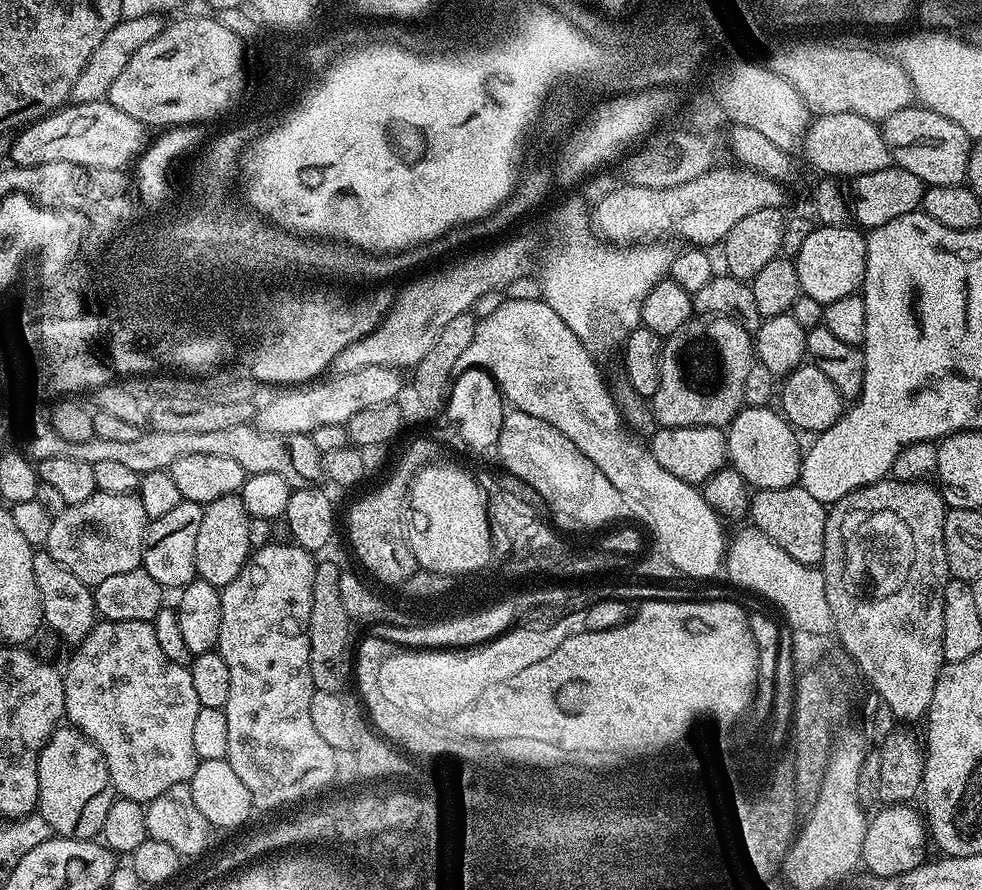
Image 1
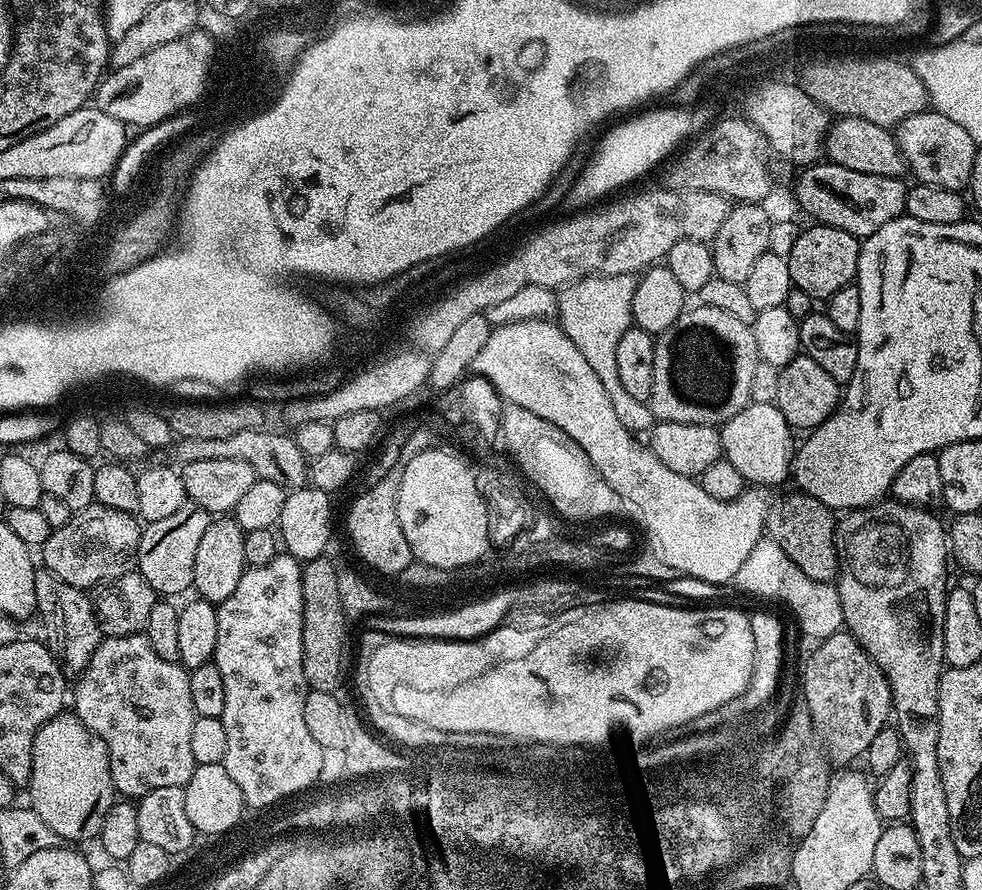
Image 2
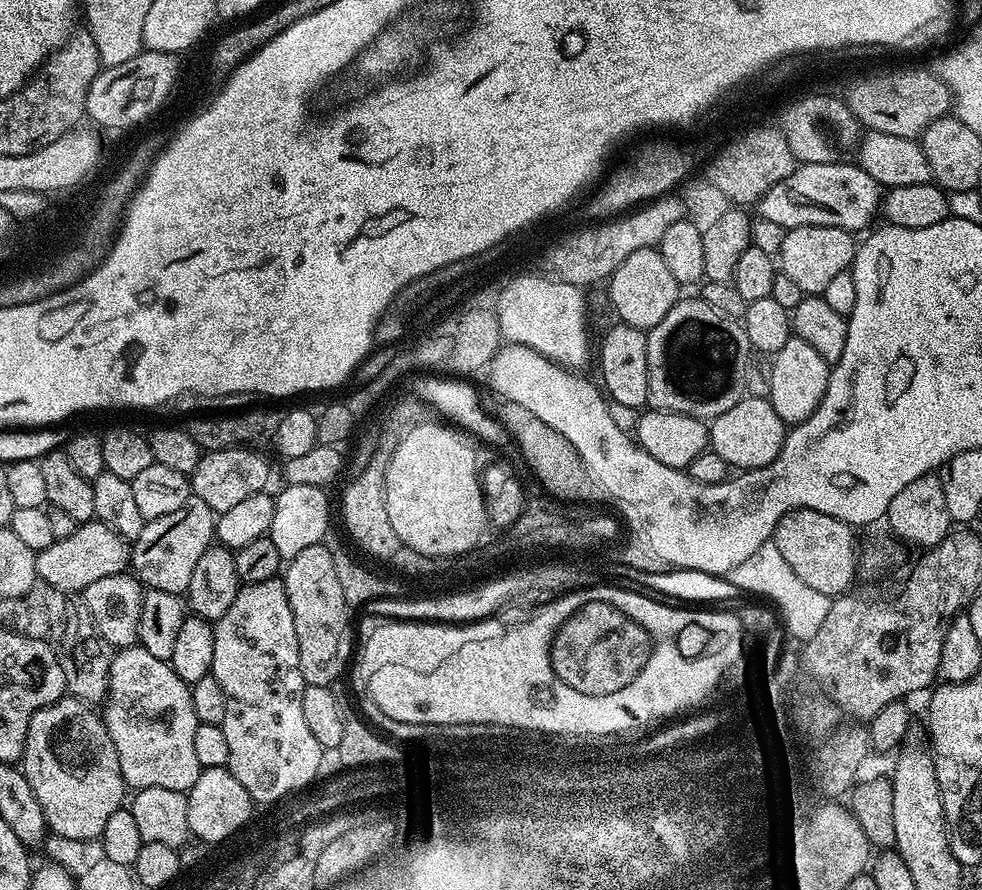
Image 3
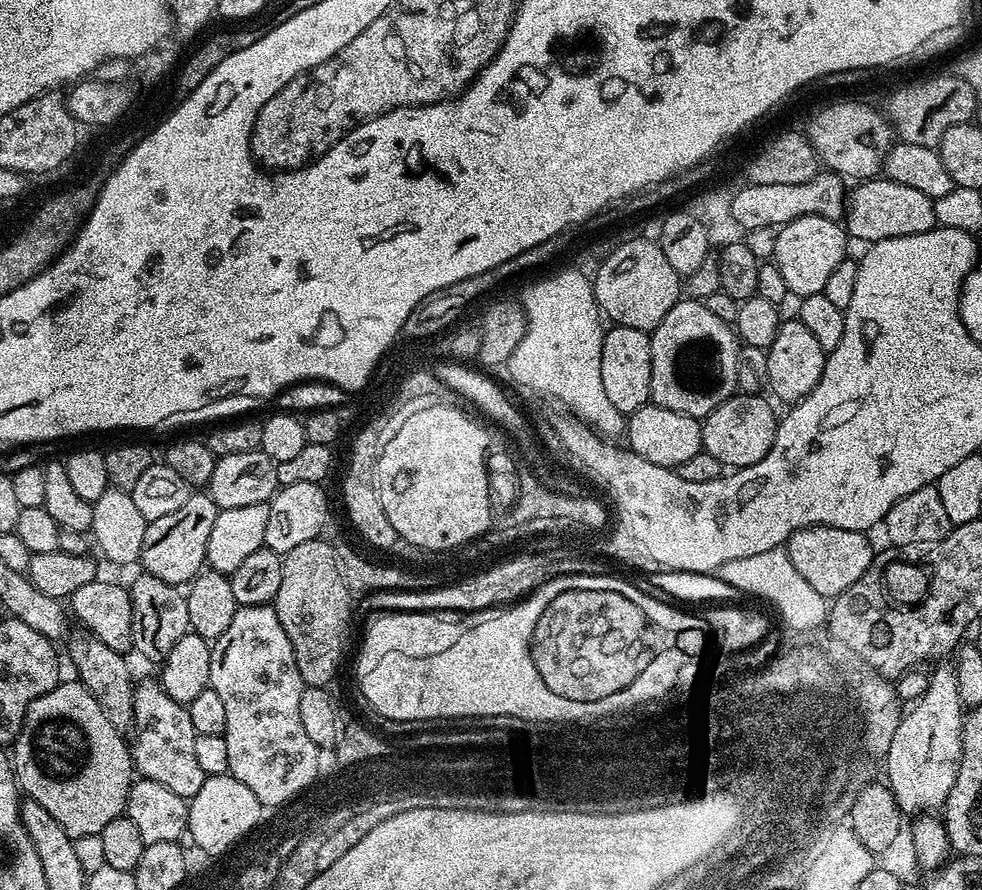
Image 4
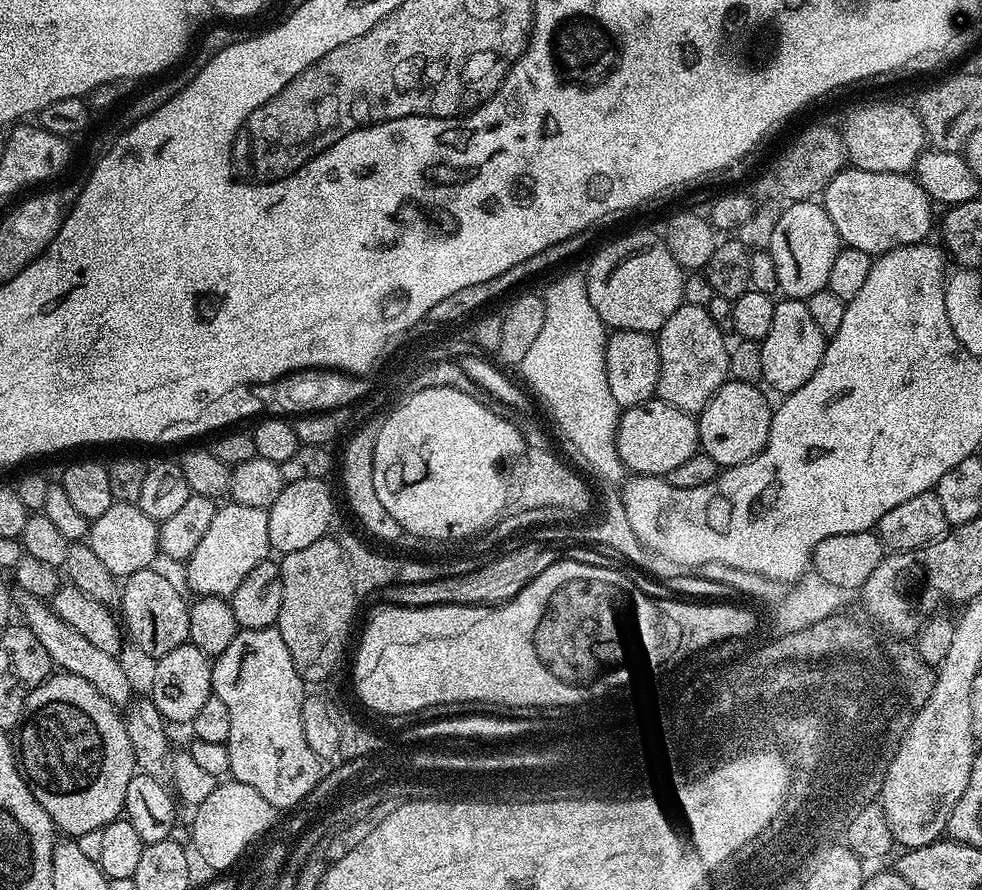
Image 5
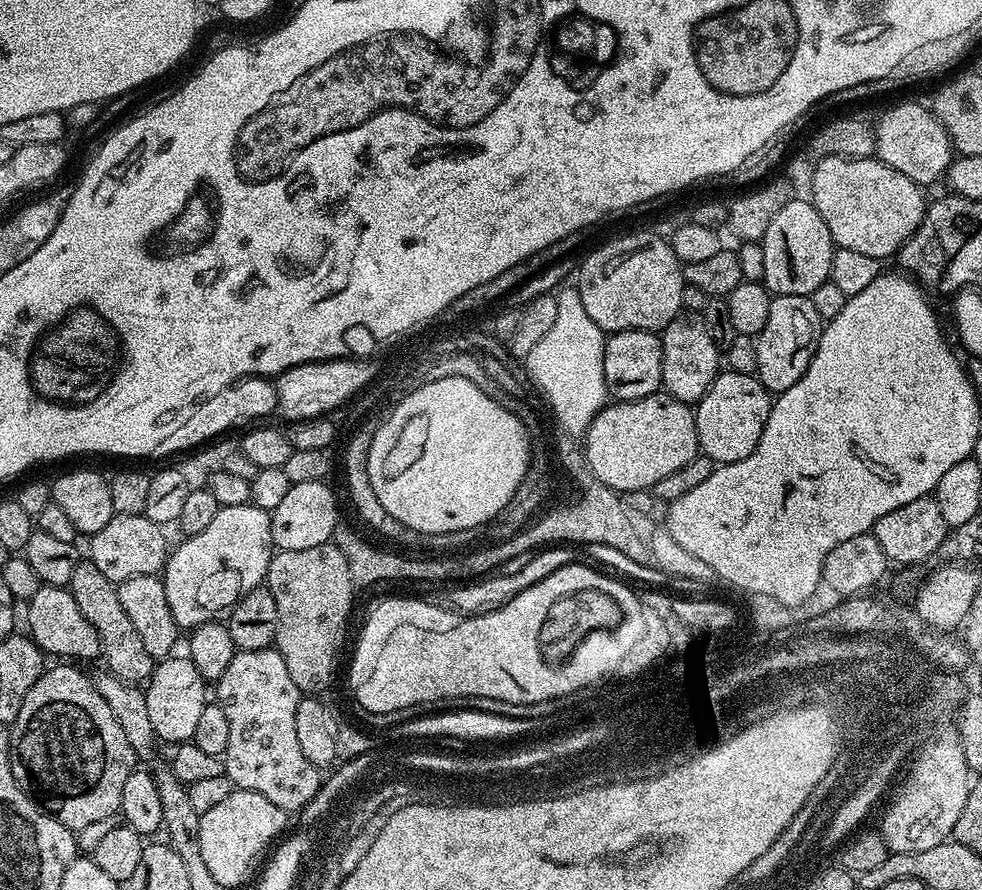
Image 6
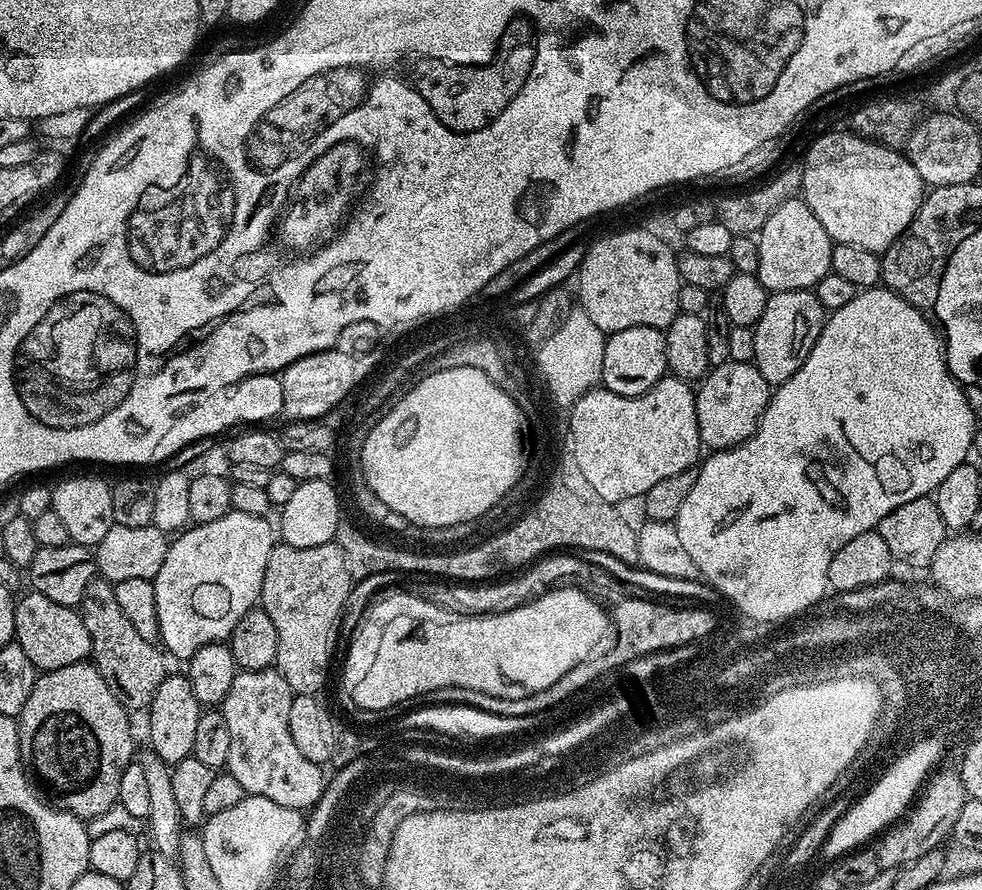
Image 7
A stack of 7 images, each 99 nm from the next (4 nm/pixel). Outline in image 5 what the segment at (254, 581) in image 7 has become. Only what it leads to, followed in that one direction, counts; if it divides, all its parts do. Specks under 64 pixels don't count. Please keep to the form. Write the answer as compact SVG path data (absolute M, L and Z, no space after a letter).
M225 503L217 507L214 522L210 522L202 542L194 546L194 554L186 561L188 567L188 584L196 591L197 597L222 596L230 598L238 586L242 586L246 574L254 570L263 560L269 559L272 543L268 514L263 508Z

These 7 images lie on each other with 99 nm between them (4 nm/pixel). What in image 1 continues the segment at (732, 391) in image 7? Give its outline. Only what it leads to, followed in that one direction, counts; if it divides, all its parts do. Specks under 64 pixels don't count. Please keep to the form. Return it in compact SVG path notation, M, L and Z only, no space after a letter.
M741 407L731 424L727 425L727 463L753 489L778 490L791 488L799 481L802 463L802 444L796 441L797 429L793 428L775 407Z

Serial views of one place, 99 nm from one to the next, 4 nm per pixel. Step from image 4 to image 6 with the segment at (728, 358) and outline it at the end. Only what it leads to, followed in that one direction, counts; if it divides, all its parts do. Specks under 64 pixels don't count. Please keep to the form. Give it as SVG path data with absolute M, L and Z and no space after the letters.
M696 318L671 320L662 329L664 353L662 354L662 388L669 396L678 398L684 404L695 405L702 399L706 390L714 382L714 378L722 371L722 352L716 347L714 338L706 330L706 326Z

